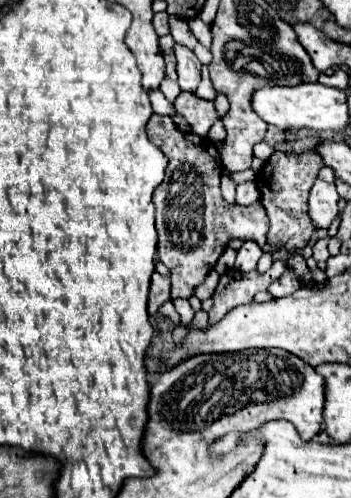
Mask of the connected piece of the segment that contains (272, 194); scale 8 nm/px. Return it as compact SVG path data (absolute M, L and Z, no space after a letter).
M307 150L299 156L287 156L281 152L275 152L265 166L257 174L257 186L261 190L261 204L267 210L267 216L271 220L267 244L275 248L285 248L287 252L301 250L309 244L309 238L313 236L313 224L309 224L307 216L307 198L309 188L313 186L319 170L323 168L321 158L317 158L317 152Z

